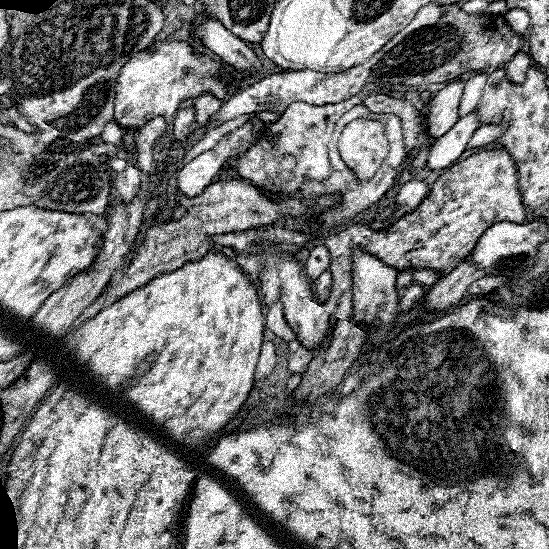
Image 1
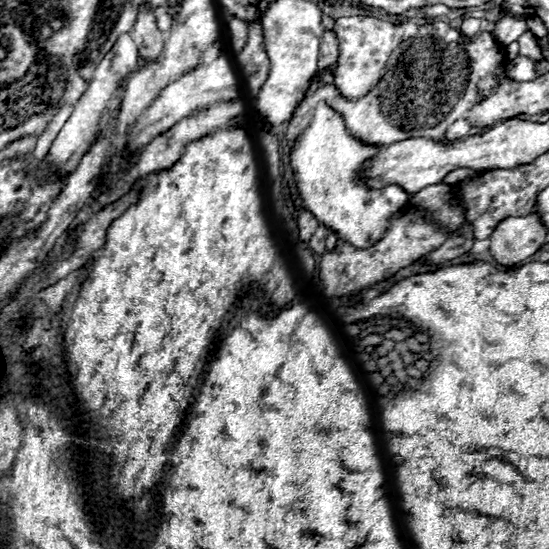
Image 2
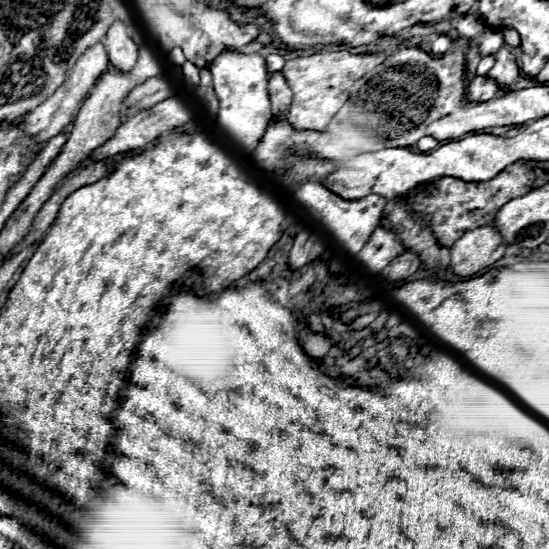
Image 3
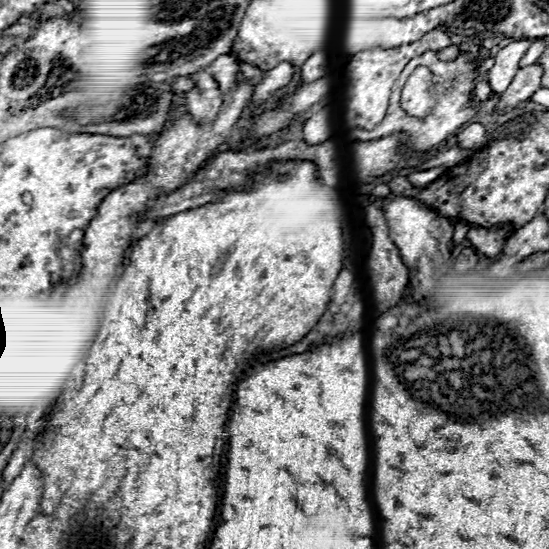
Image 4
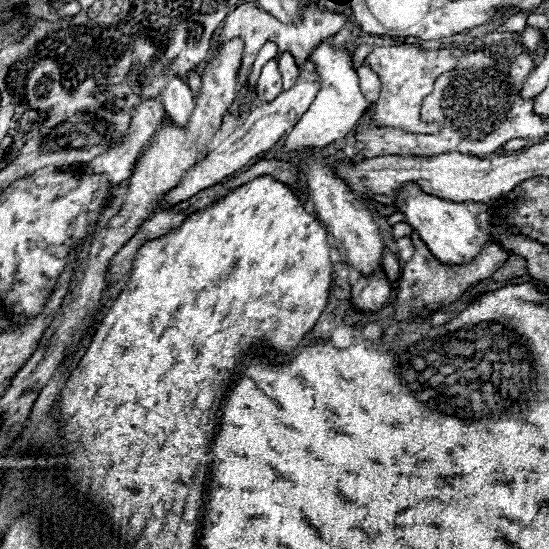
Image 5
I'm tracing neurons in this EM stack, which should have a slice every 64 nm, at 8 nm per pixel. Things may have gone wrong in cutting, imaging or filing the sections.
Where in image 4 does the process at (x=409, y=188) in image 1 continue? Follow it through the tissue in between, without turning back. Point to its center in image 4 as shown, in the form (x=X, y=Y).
(x=474, y=134)

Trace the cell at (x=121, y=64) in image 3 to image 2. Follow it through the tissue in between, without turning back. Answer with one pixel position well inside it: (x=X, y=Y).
(x=150, y=39)

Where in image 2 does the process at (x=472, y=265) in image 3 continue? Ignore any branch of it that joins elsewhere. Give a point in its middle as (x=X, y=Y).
(x=519, y=236)

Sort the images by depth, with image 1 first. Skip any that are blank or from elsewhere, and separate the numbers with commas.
1, 4, 5, 3, 2

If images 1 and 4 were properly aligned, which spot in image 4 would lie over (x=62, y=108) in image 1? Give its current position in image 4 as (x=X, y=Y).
(x=169, y=36)

